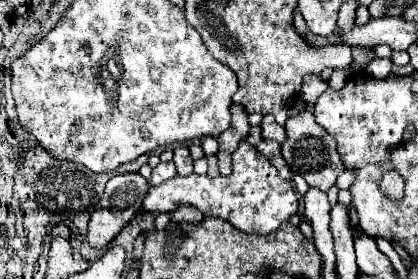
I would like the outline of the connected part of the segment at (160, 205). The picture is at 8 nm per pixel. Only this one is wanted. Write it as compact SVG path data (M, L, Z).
M245 140L233 152L233 172L231 176L175 176L159 186L151 186L143 198L145 212L173 212L181 204L197 206L205 216L217 216L229 220L235 228L249 234L269 234L279 228L281 222L289 220L297 212L299 200L289 180L281 180L273 164L259 154Z

